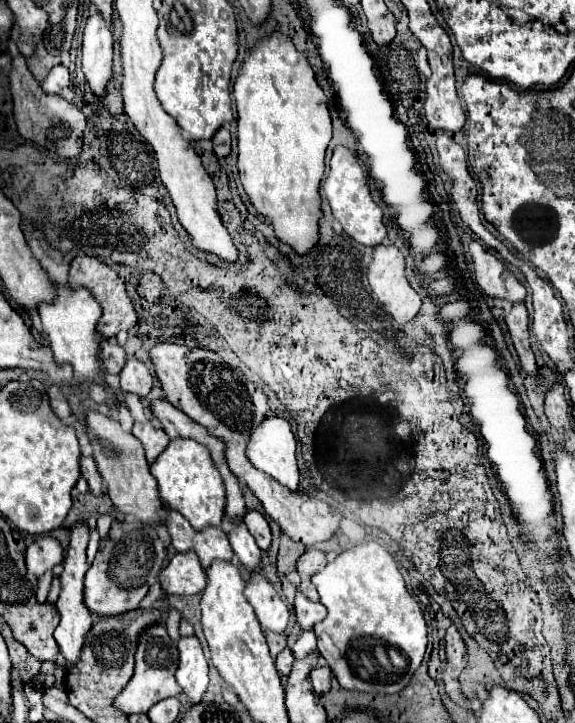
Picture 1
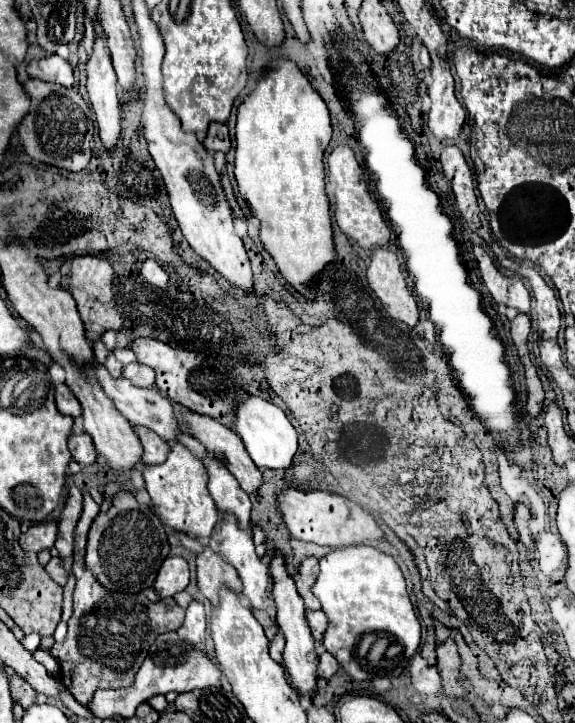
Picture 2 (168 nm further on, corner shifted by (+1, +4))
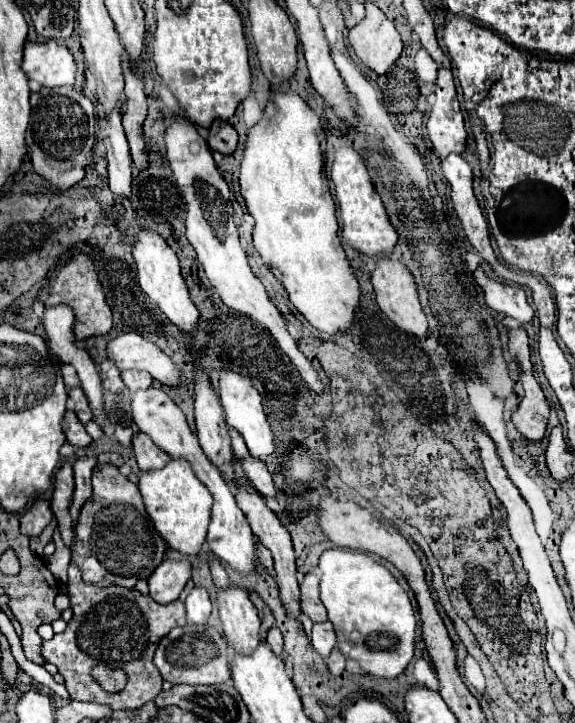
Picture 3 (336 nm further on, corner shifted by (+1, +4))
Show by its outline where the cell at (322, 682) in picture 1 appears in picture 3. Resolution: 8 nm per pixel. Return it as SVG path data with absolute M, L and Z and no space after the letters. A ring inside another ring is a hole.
M334 648L332 654L326 658L326 666L328 666L328 670L330 670L332 674L336 674L336 676L344 672L344 662L346 662L346 658L344 658L344 654L342 654L338 648Z

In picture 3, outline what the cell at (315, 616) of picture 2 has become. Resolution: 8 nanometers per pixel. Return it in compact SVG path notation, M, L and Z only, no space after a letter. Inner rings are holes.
M322 622L322 624L314 624L312 634L310 634L310 642L314 646L314 650L322 656L328 658L332 648L336 646L336 632L332 628L330 622Z

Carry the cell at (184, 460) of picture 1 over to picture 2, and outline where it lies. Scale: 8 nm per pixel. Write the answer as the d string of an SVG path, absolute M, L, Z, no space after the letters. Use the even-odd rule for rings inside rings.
M174 444L166 462L162 462L160 466L144 466L142 476L146 480L146 490L152 498L154 508L172 530L180 530L196 538L212 536L212 530L218 524L218 512L206 488L208 472L206 466L186 446Z

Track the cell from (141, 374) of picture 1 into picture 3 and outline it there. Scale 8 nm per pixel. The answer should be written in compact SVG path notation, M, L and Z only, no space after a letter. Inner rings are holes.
M124 370L122 380L130 390L140 390L140 388L152 386L152 376L148 372L140 372L140 370Z

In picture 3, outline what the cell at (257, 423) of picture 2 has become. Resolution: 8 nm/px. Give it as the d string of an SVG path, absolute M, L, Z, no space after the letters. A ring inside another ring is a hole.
M230 368L220 370L220 398L222 398L222 406L226 410L226 424L242 434L250 454L254 458L260 458L260 460L274 454L276 452L274 434L272 434L272 430L266 422L266 414L264 414L264 408L262 408L262 402L260 402L260 394L252 386L250 378L240 374L240 372L234 372Z

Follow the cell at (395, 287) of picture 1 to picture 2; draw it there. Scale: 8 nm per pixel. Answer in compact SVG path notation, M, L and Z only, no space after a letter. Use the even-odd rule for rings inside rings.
M374 248L372 262L368 266L368 284L380 298L386 312L414 326L418 322L418 306L406 284L398 256L388 248Z

